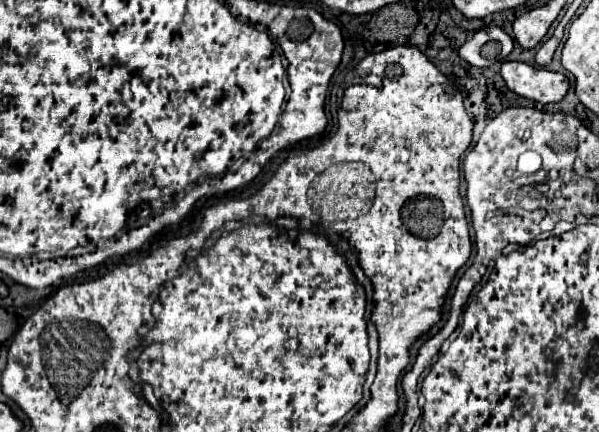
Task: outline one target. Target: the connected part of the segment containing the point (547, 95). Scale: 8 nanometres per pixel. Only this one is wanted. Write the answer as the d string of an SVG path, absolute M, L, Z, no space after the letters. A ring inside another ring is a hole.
M503 62L501 76L511 92L541 104L561 102L569 90L565 74L539 70L525 62Z

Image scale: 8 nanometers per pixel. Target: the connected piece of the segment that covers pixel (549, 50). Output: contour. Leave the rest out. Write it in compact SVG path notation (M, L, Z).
M565 20L555 28L553 36L551 36L547 42L543 42L543 44L541 44L541 48L539 48L537 56L535 56L535 62L537 62L539 66L547 66L547 64L551 62L551 58L553 58L553 54L555 54L557 46L559 46L559 44L561 44L561 40L563 40L563 28L565 28Z

